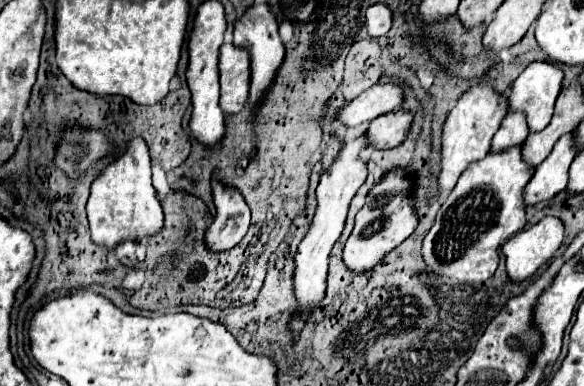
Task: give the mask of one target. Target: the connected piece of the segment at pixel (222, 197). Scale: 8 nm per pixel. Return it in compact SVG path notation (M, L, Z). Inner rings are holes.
M212 180L212 184L216 214L204 232L204 244L210 252L224 252L234 248L248 232L250 210L234 188L222 186L218 180Z

